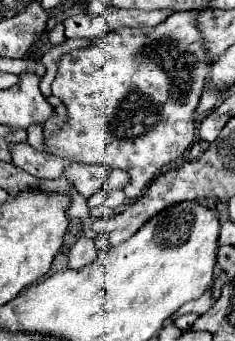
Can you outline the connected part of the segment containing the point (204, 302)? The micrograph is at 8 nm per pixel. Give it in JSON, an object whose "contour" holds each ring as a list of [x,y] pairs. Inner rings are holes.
{"contour":[[[212,286],[198,298],[198,300],[192,300],[192,302],[188,302],[188,304],[184,304],[172,318],[176,318],[176,316],[180,316],[180,314],[188,314],[188,312],[198,312],[198,314],[204,314],[208,308],[212,308],[212,304],[216,302],[216,298],[214,298],[214,294],[212,294]]]}

